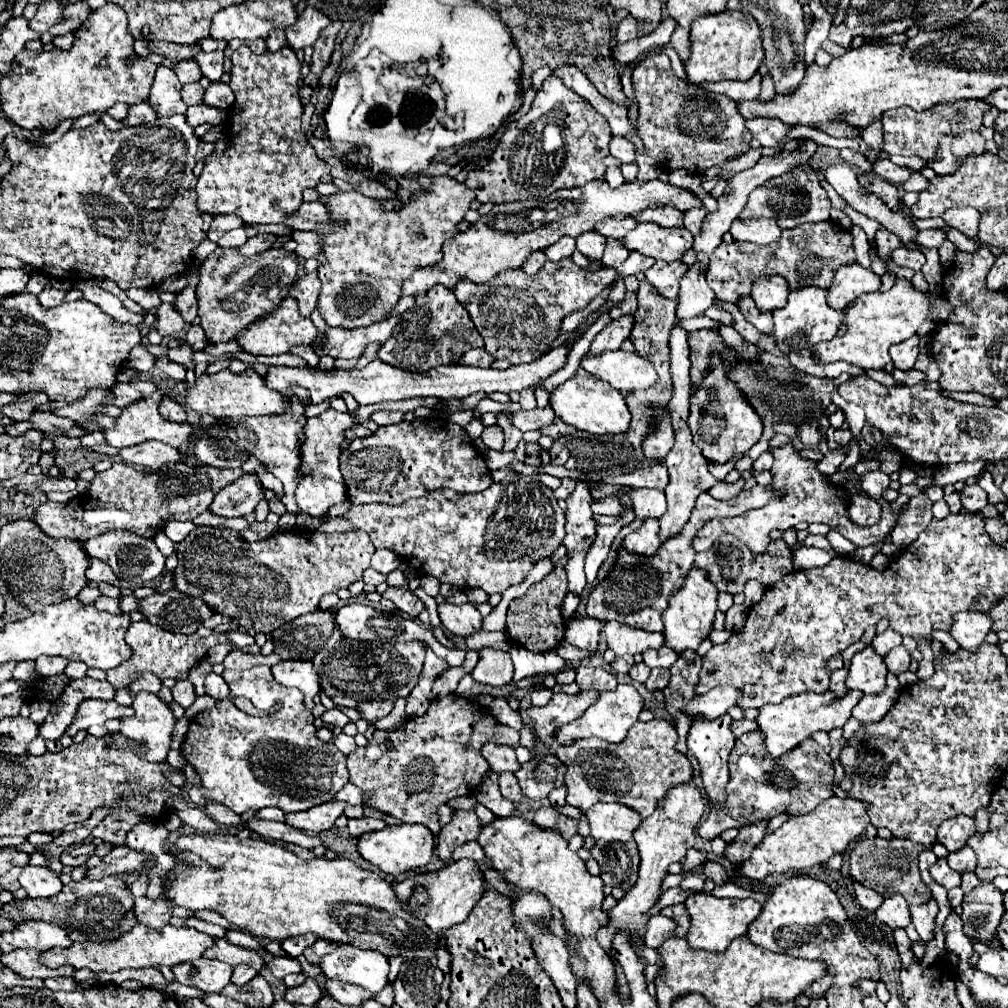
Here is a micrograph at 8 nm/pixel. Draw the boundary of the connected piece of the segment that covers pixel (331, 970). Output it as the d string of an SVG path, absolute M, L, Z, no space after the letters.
M340 944L320 960L322 974L330 980L358 984L378 994L388 984L388 958L376 950L362 950L352 944Z

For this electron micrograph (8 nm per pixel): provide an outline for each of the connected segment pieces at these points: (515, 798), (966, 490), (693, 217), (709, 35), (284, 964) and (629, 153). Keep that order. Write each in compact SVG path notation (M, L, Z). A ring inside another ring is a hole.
M502 772L498 774L498 784L500 784L500 792L504 798L512 800L512 802L520 802L522 800L522 790L518 786L518 780L514 774L510 772Z
M974 484L974 486L964 486L960 490L960 500L962 500L962 508L968 512L980 512L988 502L986 502L986 492Z
M698 206L698 208L692 208L692 210L688 210L686 214L684 214L684 224L686 224L686 228L696 236L696 234L700 234L700 228L702 228L702 222L704 222L704 216L708 214L708 210L706 210L706 206Z
M724 10L716 16L704 16L692 24L690 32L692 56L684 62L688 80L692 84L716 80L748 80L764 62L764 46L760 26L752 16L740 10Z
M270 956L266 958L266 966L270 968L272 976L276 978L284 978L286 974L300 974L302 966L296 958L288 958L288 956Z
M612 136L608 148L610 148L610 154L612 154L614 158L618 158L620 162L634 162L634 146L632 146L632 142L628 142L626 138Z

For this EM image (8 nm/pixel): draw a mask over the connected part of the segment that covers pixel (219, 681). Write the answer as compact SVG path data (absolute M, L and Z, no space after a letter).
M208 674L206 680L204 680L204 686L206 686L206 694L212 696L214 700L220 701L230 698L228 684L226 684L224 678L218 676L218 674Z

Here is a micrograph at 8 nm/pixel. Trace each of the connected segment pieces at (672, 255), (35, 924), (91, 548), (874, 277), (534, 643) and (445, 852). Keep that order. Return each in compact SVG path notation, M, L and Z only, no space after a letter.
M638 224L620 242L630 252L660 260L678 260L688 248L692 248L692 234L686 228L660 228L658 224Z
M26 920L22 924L16 924L16 928L8 934L8 940L14 948L34 948L38 952L72 944L62 928L42 920Z
M104 532L104 536L96 536L92 540L86 540L84 552L90 558L98 558L108 562L112 572L126 584L126 586L140 586L140 582L148 584L150 580L158 578L164 572L164 556L156 548L152 540L144 540L136 536L134 532Z
M860 264L840 266L828 288L828 304L834 310L844 310L856 296L876 292L880 288L880 276Z
M568 556L560 558L554 564L554 570L540 580L538 584L532 584L528 592L522 598L516 598L508 606L508 618L506 618L506 634L514 644L522 644L530 652L548 652L554 650L566 632L566 622L562 618L562 602L568 594L568 582L566 582L566 562Z
M458 810L454 818L438 834L438 840L436 840L438 858L442 862L448 862L452 858L452 852L466 842L476 840L480 830L482 830L482 822L474 812Z

